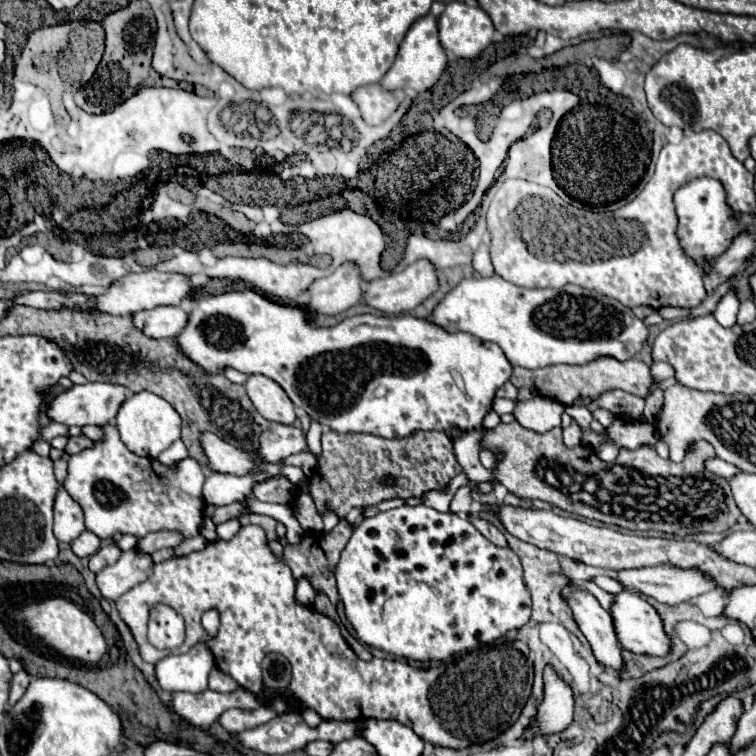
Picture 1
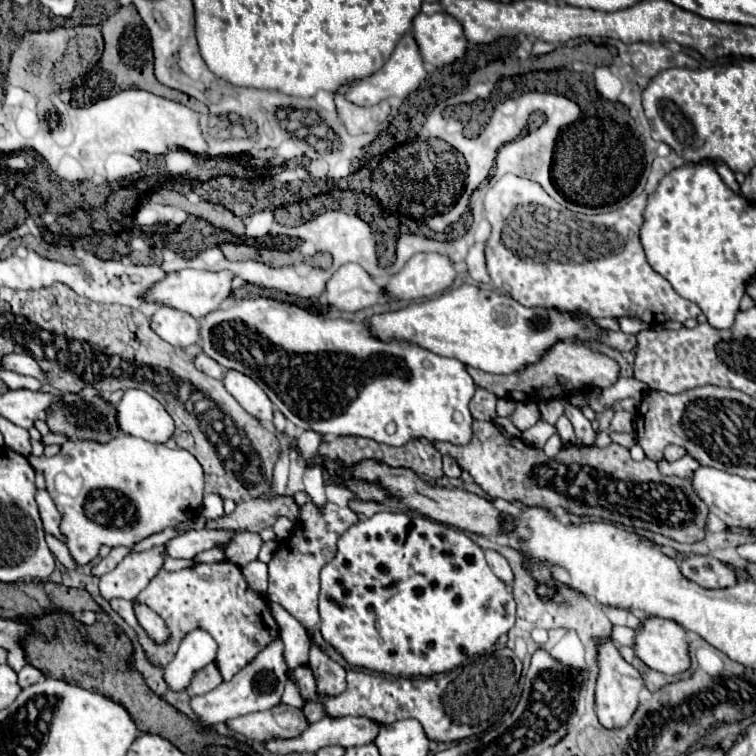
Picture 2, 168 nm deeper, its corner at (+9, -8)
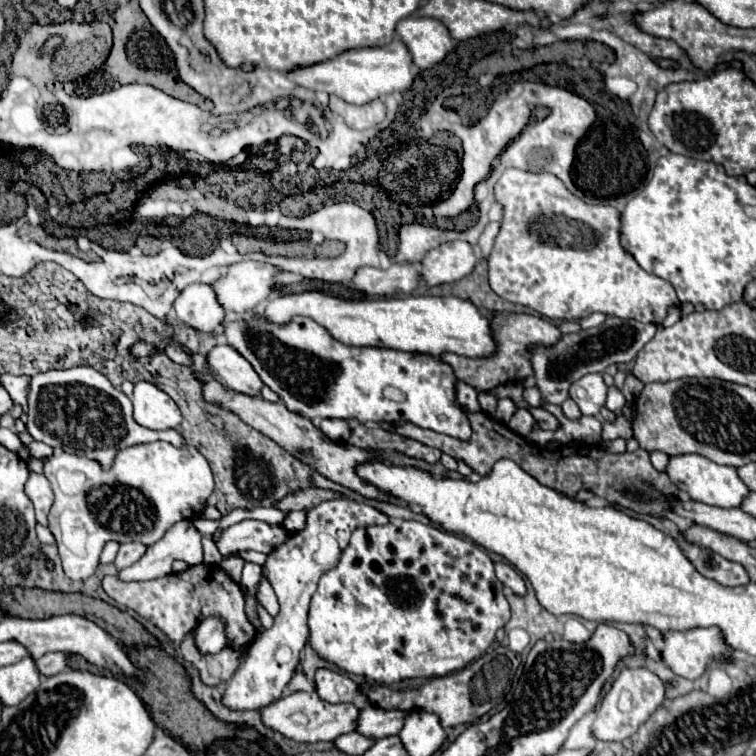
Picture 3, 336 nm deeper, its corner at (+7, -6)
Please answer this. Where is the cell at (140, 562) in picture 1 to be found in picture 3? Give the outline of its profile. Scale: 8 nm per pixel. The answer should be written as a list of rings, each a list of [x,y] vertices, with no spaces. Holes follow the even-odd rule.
[[[194,520],[176,522],[136,564],[120,570],[120,580],[154,580],[166,576],[174,560],[184,560],[190,566],[202,564],[200,540],[202,534],[196,530]]]

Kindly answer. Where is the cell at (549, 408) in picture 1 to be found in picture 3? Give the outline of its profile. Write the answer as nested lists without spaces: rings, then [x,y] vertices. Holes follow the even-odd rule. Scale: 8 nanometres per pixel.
[[[518,408],[516,410],[516,414],[510,418],[510,422],[508,422],[508,428],[512,430],[512,432],[516,432],[516,434],[520,434],[520,436],[526,436],[532,428],[534,428],[534,418],[532,418],[532,414],[530,414],[530,410],[526,410],[526,408]]]

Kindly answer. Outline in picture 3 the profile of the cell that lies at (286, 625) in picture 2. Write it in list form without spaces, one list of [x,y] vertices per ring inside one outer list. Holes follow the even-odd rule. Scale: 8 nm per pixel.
[[[266,578],[260,580],[258,588],[256,588],[256,600],[268,610],[270,616],[276,616],[278,614],[278,600],[276,600],[276,594],[270,586],[270,582],[266,582]]]

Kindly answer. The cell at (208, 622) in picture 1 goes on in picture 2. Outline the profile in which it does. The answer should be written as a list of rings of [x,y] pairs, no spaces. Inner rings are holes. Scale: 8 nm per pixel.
[[[200,628],[188,632],[174,660],[164,666],[164,682],[168,684],[168,688],[172,688],[172,692],[188,690],[192,676],[200,668],[206,668],[210,662],[214,662],[216,650],[218,646],[208,632]]]

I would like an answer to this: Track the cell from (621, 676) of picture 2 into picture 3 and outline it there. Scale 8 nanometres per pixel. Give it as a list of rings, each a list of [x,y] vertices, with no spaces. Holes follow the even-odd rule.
[[[626,668],[620,672],[620,676],[612,684],[610,692],[600,702],[600,706],[596,710],[596,720],[592,722],[590,730],[592,730],[594,738],[598,738],[598,740],[606,740],[606,742],[624,740],[624,738],[632,736],[638,730],[638,726],[642,726],[642,722],[646,722],[646,718],[650,718],[650,714],[654,714],[654,710],[658,710],[658,706],[664,702],[664,698],[666,698],[664,684],[656,674],[652,674],[648,668],[634,668],[634,670]]]

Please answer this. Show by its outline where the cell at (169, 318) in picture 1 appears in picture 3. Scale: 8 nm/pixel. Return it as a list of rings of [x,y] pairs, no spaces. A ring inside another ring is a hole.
[[[204,282],[190,284],[174,302],[178,320],[200,332],[218,330],[224,320],[224,308],[220,306],[214,288]]]

